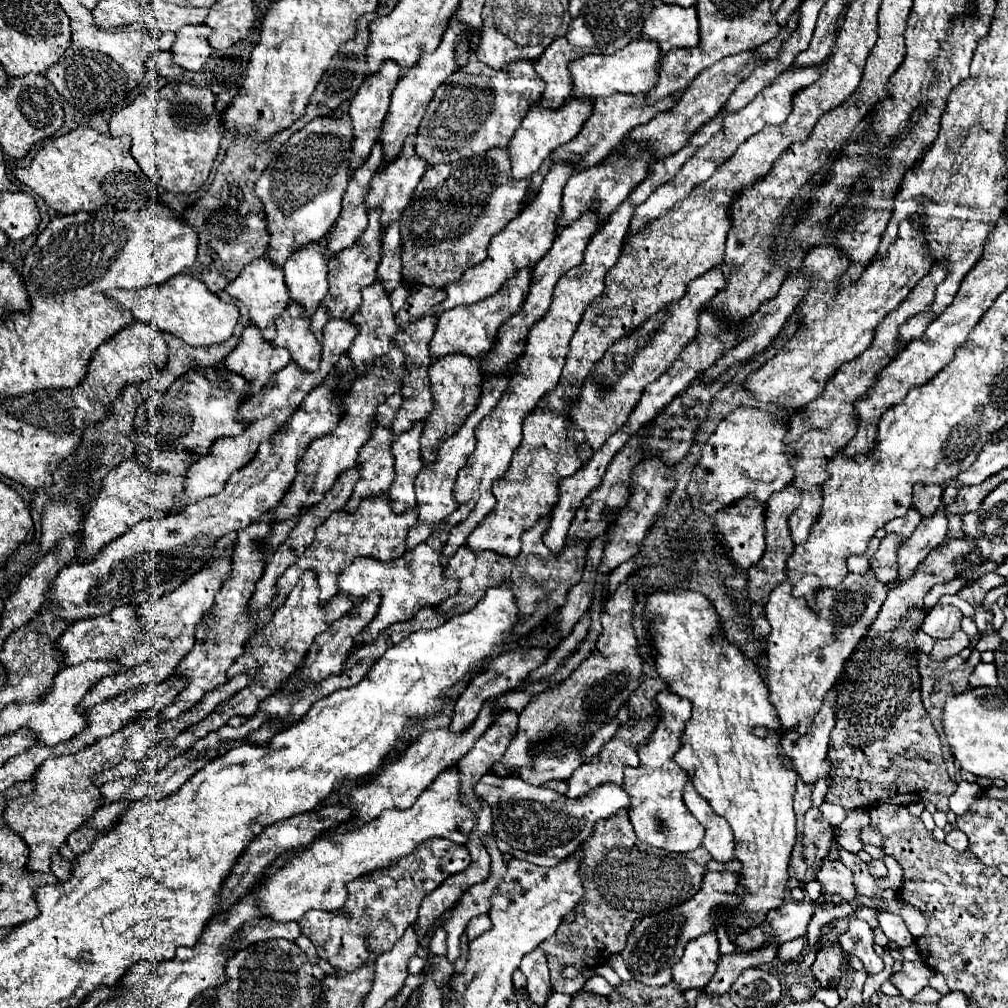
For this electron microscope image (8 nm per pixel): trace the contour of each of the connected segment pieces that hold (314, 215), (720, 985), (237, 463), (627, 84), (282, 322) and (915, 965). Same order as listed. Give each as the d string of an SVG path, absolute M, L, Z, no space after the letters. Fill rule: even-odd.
M343 114L339 120L323 116L305 124L301 130L291 134L257 180L255 192L265 206L267 230L271 234L267 258L275 266L283 266L295 250L309 242L319 242L335 224L349 182L353 134L347 122L349 114Z
M767 944L759 950L751 952L733 952L733 954L723 954L719 958L719 968L713 976L713 980L707 986L709 994L725 994L733 986L733 982L739 978L739 974L745 968L757 968L757 966L767 966L773 962L777 954L777 944Z
M259 418L255 422L249 424L249 430L243 430L243 434L239 436L233 436L233 438L219 438L213 446L211 446L211 452L203 458L199 458L195 464L191 464L187 468L187 476L185 476L185 490L179 498L179 506L177 508L185 508L193 502L199 502L201 498L207 498L207 496L213 496L213 494L219 494L225 486L225 482L229 480L229 476L235 472L235 470L241 470L241 466L247 466L247 462L253 460L253 454L257 454L257 446L261 440L267 440L271 438L277 430L281 430L281 424L277 424L273 418Z
M633 40L627 46L615 50L613 54L587 54L569 64L569 72L573 78L571 98L577 100L595 100L599 96L621 94L647 94L659 80L657 62L661 58L661 50L657 42L651 40Z
M295 302L283 310L283 314L275 322L277 336L273 346L287 348L291 352L291 360L301 366L305 372L319 370L321 360L321 344L317 344L313 332L309 330L309 318L303 316L303 308Z
M903 962L901 972L891 974L889 980L893 986L897 986L901 996L911 1000L917 992L921 992L929 984L931 974L933 970L927 968L923 962Z

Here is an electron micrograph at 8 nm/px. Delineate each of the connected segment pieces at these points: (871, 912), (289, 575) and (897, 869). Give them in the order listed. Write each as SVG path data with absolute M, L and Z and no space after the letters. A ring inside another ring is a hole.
M861 906L861 908L857 910L857 918L869 922L873 928L879 926L879 922L877 922L877 914L879 914L879 912L877 912L875 908L869 908L869 906Z
M375 496L375 498L363 500L355 514L347 514L347 512L331 514L331 518L327 518L315 530L313 544L305 548L301 558L297 558L297 562L293 566L289 566L289 570L285 570L281 574L281 578L277 578L277 598L273 598L273 608L277 610L279 606L283 606L285 598L293 590L295 582L299 582L299 578L303 576L305 570L315 572L317 586L321 592L319 600L327 602L329 598L333 598L337 594L337 576L355 558L365 556L365 558L377 558L377 560L385 560L385 562L391 562L393 558L401 558L401 554L405 554L405 536L415 522L417 522L417 508L407 510L397 516L391 512L389 500L385 496Z
M885 856L885 864L889 868L889 874L885 878L881 878L881 886L887 886L887 888L899 888L901 882L903 882L903 868L891 858L891 856Z

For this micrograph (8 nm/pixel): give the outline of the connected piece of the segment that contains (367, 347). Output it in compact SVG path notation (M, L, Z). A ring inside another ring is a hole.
M375 282L373 286L367 286L361 294L363 294L363 302L359 306L359 312L351 318L351 322L359 328L359 334L353 340L351 348L347 350L349 358L353 358L353 366L357 366L357 374L353 374L353 380L365 372L365 366L369 366L369 362L375 362L375 358L389 352L391 338L393 338L395 332L399 332L399 324L395 322L395 314L391 312L389 294L381 286L381 282Z

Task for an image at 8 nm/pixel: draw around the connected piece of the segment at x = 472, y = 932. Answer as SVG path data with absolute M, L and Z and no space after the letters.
M481 914L481 916L475 916L469 924L467 924L467 936L469 940L481 936L483 932L487 932L491 928L491 920L487 918L487 914Z

